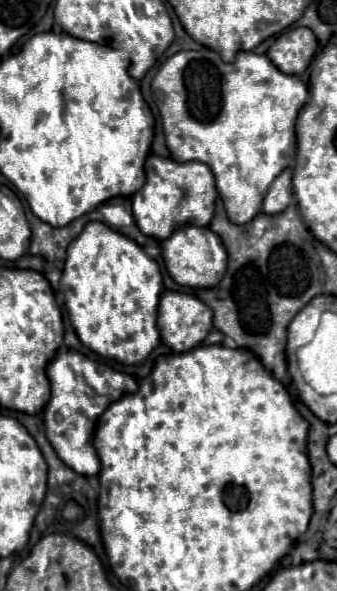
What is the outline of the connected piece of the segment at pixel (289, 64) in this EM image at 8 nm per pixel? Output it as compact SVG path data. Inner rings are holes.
M291 27L275 39L267 51L267 57L279 71L285 71L287 75L301 75L309 67L315 49L317 39L311 29Z

